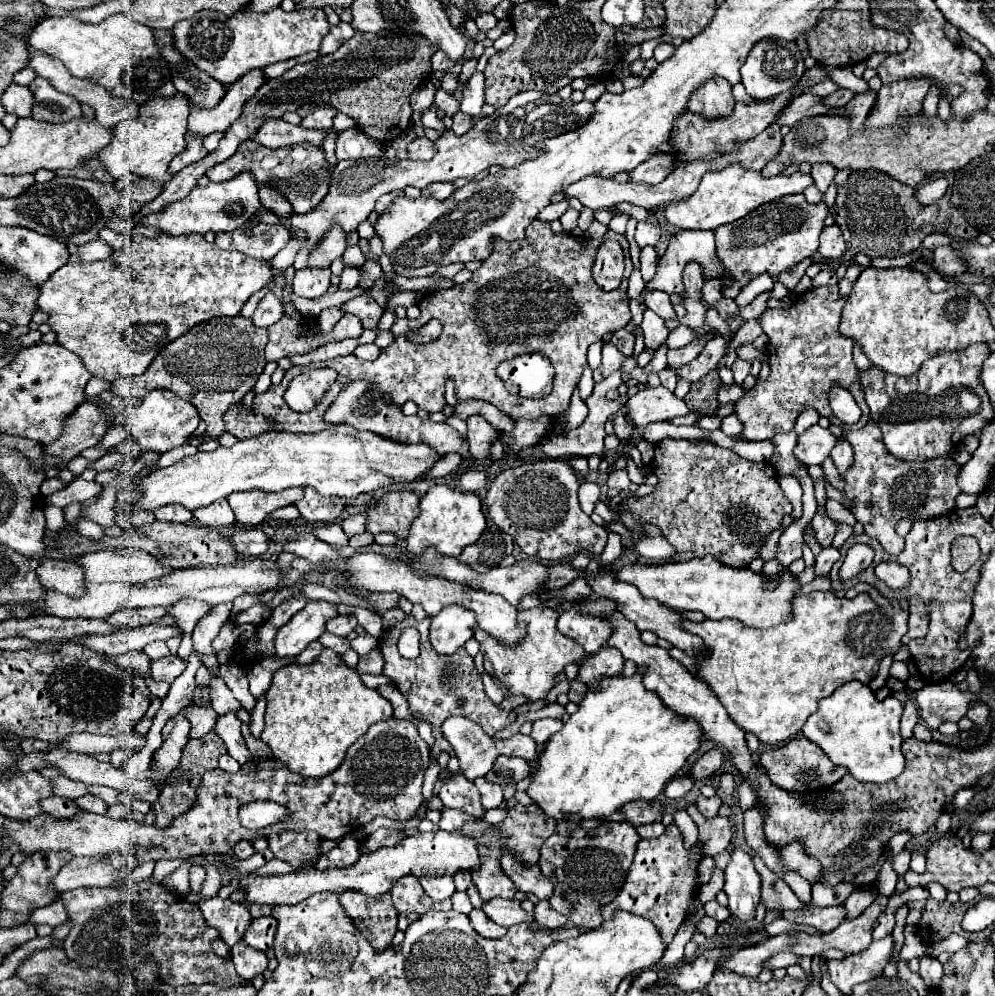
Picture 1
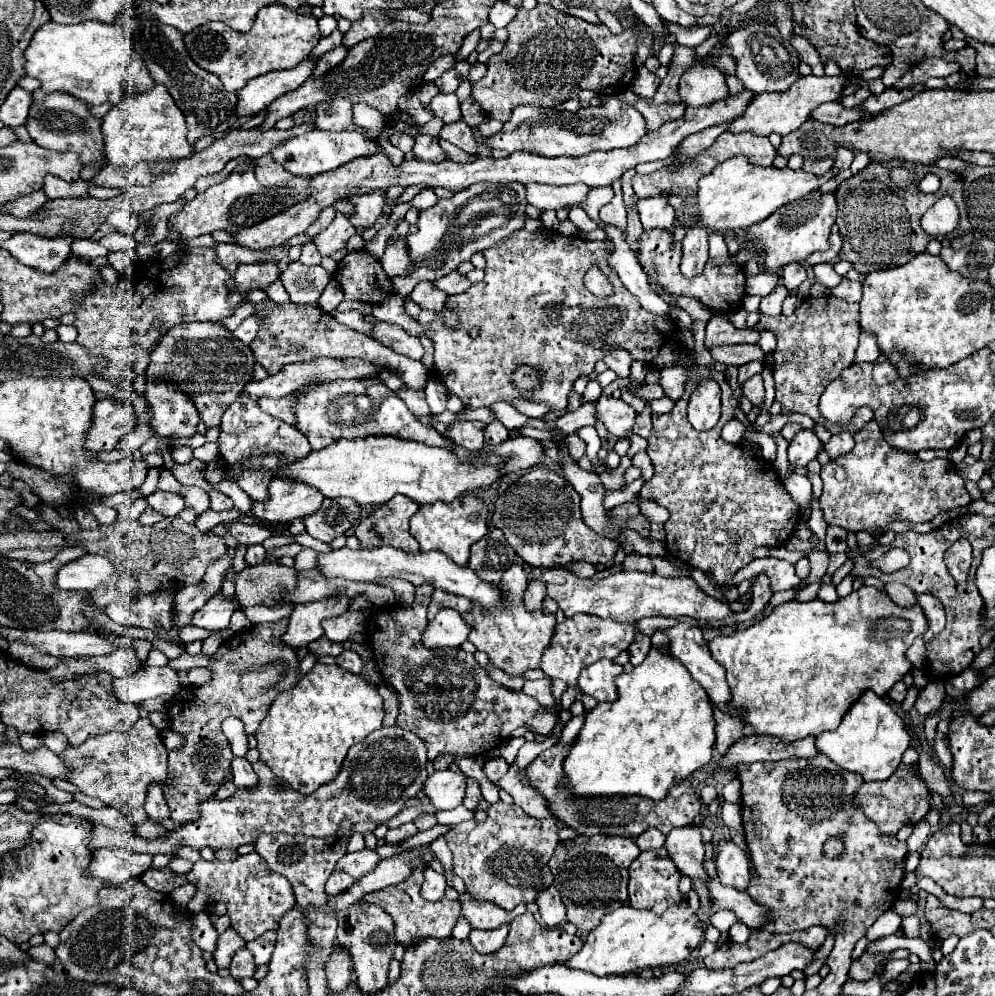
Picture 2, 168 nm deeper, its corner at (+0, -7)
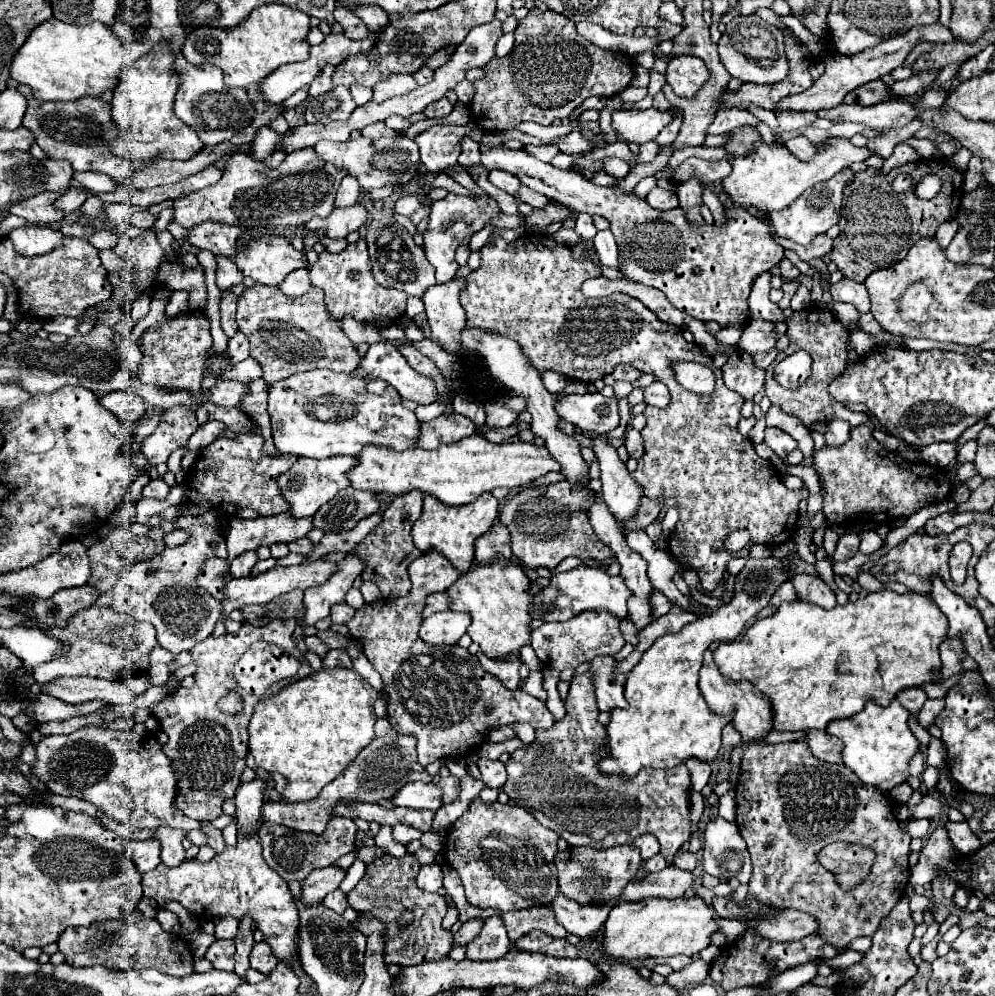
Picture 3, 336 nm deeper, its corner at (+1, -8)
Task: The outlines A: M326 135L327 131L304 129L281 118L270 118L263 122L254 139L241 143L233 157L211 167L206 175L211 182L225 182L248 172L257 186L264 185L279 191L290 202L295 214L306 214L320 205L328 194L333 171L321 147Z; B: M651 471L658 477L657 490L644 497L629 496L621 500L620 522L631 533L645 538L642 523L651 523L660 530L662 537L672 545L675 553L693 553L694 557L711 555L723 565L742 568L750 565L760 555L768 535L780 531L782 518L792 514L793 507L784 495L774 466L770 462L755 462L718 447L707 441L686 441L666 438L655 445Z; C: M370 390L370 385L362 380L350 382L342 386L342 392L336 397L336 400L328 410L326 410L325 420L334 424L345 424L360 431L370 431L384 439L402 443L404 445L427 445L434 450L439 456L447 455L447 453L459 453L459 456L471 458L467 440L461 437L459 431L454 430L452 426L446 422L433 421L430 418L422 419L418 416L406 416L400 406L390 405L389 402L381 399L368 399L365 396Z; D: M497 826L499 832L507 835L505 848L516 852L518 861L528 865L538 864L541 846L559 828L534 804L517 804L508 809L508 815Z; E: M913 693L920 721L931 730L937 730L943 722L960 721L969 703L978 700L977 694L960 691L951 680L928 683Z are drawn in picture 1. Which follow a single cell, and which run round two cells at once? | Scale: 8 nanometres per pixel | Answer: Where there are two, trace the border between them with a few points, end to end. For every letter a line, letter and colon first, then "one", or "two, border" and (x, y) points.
A: two, border (253, 139), (269, 148), (289, 147), (301, 143), (320, 146)
B: one
C: one
D: one
E: one

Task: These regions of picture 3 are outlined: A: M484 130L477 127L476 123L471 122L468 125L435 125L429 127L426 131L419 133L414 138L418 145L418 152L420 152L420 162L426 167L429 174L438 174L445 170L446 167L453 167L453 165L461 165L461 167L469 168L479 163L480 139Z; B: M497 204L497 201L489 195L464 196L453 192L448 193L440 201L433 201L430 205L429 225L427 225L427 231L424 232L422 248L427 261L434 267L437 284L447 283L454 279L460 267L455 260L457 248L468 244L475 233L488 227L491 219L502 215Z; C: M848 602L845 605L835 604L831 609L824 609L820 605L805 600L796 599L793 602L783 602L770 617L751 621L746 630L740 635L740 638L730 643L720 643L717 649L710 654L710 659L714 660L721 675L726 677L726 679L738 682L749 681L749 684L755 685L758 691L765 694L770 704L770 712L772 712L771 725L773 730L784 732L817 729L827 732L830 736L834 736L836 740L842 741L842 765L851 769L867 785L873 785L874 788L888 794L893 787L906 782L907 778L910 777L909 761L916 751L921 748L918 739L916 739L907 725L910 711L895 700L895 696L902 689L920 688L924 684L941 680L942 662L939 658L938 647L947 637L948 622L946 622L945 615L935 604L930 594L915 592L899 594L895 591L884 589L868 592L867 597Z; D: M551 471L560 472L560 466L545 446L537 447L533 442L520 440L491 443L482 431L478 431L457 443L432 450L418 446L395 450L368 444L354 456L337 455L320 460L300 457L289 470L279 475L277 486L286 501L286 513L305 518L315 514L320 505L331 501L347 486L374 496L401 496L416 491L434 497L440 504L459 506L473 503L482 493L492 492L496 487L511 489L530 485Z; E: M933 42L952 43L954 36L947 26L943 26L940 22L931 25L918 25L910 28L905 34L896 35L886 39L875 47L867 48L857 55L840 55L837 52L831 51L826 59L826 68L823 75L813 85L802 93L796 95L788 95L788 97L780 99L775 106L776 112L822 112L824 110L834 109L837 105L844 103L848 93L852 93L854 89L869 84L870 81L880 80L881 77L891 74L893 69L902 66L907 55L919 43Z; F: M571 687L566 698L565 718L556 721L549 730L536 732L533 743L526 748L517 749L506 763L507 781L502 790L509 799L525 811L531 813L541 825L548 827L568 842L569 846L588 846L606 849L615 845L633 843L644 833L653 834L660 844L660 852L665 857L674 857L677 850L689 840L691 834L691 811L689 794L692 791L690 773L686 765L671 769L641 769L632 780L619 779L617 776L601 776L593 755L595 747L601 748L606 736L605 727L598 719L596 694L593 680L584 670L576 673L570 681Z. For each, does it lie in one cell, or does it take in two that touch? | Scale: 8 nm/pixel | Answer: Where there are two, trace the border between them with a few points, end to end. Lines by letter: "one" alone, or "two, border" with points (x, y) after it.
A: two, border (478, 142), (469, 136), (464, 136), (459, 141), (458, 163)
B: one
C: two, border (894, 700), (881, 705), (870, 699), (854, 715), (833, 720), (826, 727), (826, 731)
D: two, border (354, 456), (354, 465), (345, 473), (345, 478), (350, 485)
E: one
F: one

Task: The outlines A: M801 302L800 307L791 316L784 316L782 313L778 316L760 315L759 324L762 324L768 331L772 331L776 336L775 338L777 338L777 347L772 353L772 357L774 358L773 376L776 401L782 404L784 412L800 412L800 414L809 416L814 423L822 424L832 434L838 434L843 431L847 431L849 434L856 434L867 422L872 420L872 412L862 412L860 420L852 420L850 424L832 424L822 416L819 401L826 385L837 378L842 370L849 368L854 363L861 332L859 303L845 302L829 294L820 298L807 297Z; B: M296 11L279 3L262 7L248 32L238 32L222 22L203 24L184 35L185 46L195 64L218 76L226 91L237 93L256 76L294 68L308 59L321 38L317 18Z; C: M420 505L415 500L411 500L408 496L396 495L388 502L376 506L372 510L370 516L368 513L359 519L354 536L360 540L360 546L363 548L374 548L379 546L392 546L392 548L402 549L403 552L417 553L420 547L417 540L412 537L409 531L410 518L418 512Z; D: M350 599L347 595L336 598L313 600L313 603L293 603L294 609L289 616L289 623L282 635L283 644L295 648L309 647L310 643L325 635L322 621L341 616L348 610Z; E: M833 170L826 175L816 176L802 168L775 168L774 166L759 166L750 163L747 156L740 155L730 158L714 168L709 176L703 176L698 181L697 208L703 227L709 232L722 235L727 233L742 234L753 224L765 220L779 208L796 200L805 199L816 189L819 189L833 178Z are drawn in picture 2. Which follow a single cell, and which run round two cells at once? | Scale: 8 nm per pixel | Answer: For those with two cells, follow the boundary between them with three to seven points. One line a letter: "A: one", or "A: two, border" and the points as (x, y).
A: one
B: one
C: one
D: one
E: one

